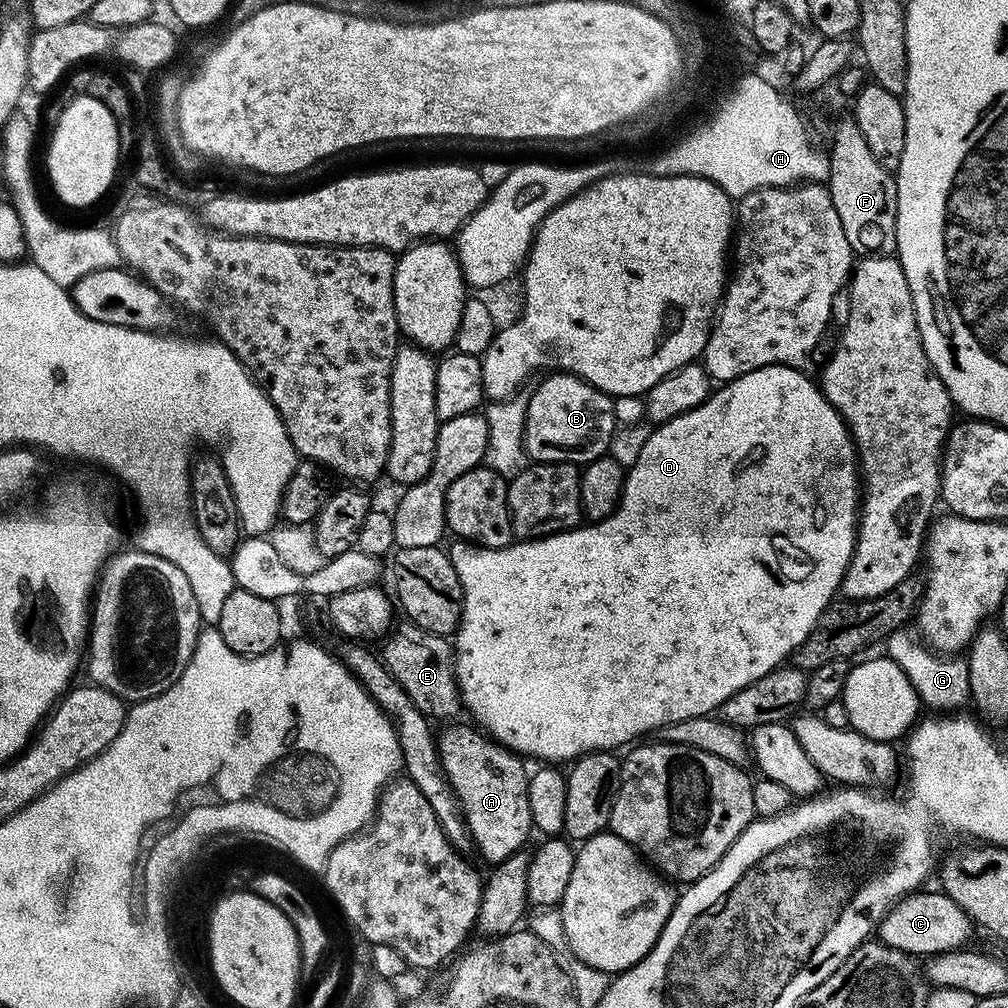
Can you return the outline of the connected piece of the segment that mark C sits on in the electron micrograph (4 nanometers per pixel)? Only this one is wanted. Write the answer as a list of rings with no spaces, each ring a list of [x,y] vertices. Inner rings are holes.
[[[924,891],[909,892],[903,900],[892,905],[888,913],[878,921],[878,939],[880,943],[907,952],[908,955],[917,958],[927,958],[936,956],[939,952],[954,952],[963,949],[967,945],[964,943],[972,936],[974,921],[964,913],[962,906],[958,906],[958,902],[954,902],[954,898],[950,898],[944,891]]]

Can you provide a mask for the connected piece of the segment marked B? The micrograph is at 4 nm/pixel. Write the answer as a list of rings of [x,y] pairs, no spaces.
[[[556,370],[551,374],[553,376],[546,377],[527,399],[524,448],[529,461],[549,464],[563,460],[597,460],[611,449],[608,447],[618,430],[613,397],[570,372]]]

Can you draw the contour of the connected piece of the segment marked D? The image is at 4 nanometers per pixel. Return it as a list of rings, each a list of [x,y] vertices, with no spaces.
[[[778,364],[778,365],[775,365],[775,368],[774,368],[774,373],[775,373],[775,372],[776,372],[776,380],[764,380],[764,376],[766,376],[766,372],[765,372],[765,369],[762,369],[762,368],[759,368],[759,369],[758,369],[758,370],[754,370],[754,371],[753,371],[753,372],[751,372],[751,373],[750,373],[750,374],[742,374],[742,375],[741,375],[741,376],[740,376],[740,377],[738,377],[738,378],[737,378],[737,380],[730,380],[730,381],[727,381],[727,383],[725,383],[725,384],[724,384],[724,385],[723,385],[723,386],[720,386],[720,387],[717,387],[717,388],[716,388],[716,389],[715,389],[715,391],[713,391],[713,392],[712,392],[712,393],[711,393],[711,396],[709,396],[709,397],[708,397],[708,399],[706,399],[706,400],[704,400],[704,401],[702,401],[702,403],[701,403],[701,404],[700,404],[700,405],[698,405],[698,407],[697,407],[697,408],[694,408],[694,409],[690,409],[690,410],[689,410],[689,411],[688,411],[688,412],[684,412],[684,413],[678,413],[678,414],[676,414],[676,415],[674,415],[674,416],[672,416],[672,417],[670,417],[670,419],[669,419],[669,420],[667,420],[667,421],[665,421],[665,422],[664,422],[664,423],[657,423],[657,424],[656,424],[656,425],[655,425],[655,427],[653,427],[653,428],[652,428],[652,429],[654,429],[654,430],[653,430],[653,432],[652,432],[652,433],[650,433],[650,434],[649,434],[649,436],[648,436],[648,437],[646,437],[646,438],[645,438],[645,440],[644,440],[644,445],[642,445],[642,446],[641,446],[641,448],[640,448],[640,453],[638,453],[638,454],[637,454],[637,456],[636,456],[636,461],[634,461],[634,462],[633,462],[633,464],[632,464],[632,468],[631,468],[631,464],[630,464],[630,467],[629,467],[629,468],[628,468],[628,469],[627,469],[627,472],[626,472],[626,475],[625,475],[625,477],[624,477],[624,488],[623,488],[623,490],[621,490],[621,492],[620,492],[620,502],[619,502],[619,504],[617,504],[617,505],[616,505],[616,508],[615,508],[615,509],[614,509],[614,511],[613,511],[613,512],[611,512],[611,514],[610,514],[610,515],[609,515],[609,516],[608,516],[608,517],[607,517],[607,518],[605,518],[605,519],[604,519],[604,520],[597,520],[597,521],[595,521],[595,522],[588,522],[588,523],[585,523],[585,524],[584,524],[584,525],[583,525],[583,526],[577,526],[577,527],[575,527],[575,528],[570,528],[570,529],[568,529],[568,531],[566,531],[566,532],[555,532],[555,534],[553,534],[553,536],[541,536],[541,537],[539,537],[539,538],[537,538],[537,539],[535,539],[535,540],[522,540],[522,541],[519,541],[519,542],[513,542],[513,543],[510,543],[510,544],[507,544],[507,546],[506,546],[506,547],[505,547],[505,548],[483,548],[483,547],[482,547],[482,545],[480,545],[480,544],[473,544],[473,543],[471,543],[471,542],[456,542],[456,545],[454,545],[454,546],[453,546],[453,548],[451,548],[451,547],[449,547],[449,548],[448,548],[448,549],[447,549],[447,553],[448,553],[448,556],[449,556],[449,557],[450,557],[450,558],[451,558],[451,559],[452,559],[452,565],[453,565],[453,566],[454,566],[454,570],[455,570],[455,571],[456,571],[456,573],[457,573],[457,574],[458,574],[458,578],[459,578],[459,579],[460,579],[460,585],[461,585],[461,586],[462,586],[462,594],[463,594],[463,595],[464,595],[464,605],[463,605],[463,606],[462,606],[462,610],[461,610],[461,611],[460,611],[460,622],[459,622],[459,624],[457,624],[457,625],[456,625],[456,630],[455,630],[455,633],[454,633],[454,663],[455,663],[455,666],[456,666],[456,684],[457,684],[457,686],[458,686],[458,688],[459,688],[459,691],[460,691],[460,703],[461,703],[461,705],[462,705],[462,708],[463,708],[463,711],[464,711],[464,712],[465,712],[465,713],[467,713],[467,711],[468,711],[468,712],[469,712],[469,714],[470,714],[470,715],[472,715],[472,716],[473,716],[473,718],[474,718],[474,719],[476,719],[476,720],[477,720],[477,722],[476,722],[476,721],[475,721],[475,723],[476,723],[476,724],[477,724],[477,725],[479,725],[479,727],[480,727],[480,728],[481,728],[481,729],[483,729],[483,731],[484,731],[484,732],[485,732],[485,733],[487,733],[487,735],[488,735],[488,736],[489,736],[489,737],[491,737],[491,739],[493,739],[493,740],[495,740],[495,741],[496,741],[496,743],[497,743],[497,744],[501,744],[501,745],[503,745],[503,746],[504,746],[504,747],[505,747],[505,748],[508,748],[508,749],[509,749],[509,751],[511,751],[511,752],[514,752],[514,753],[517,753],[517,754],[519,754],[519,755],[520,755],[520,756],[521,756],[521,757],[524,757],[524,758],[529,758],[529,757],[528,757],[528,756],[533,756],[533,758],[534,758],[534,759],[536,759],[536,760],[540,760],[540,761],[536,761],[536,762],[560,762],[560,761],[556,761],[556,760],[565,760],[565,762],[571,762],[571,761],[573,761],[573,760],[577,760],[577,758],[579,758],[579,756],[584,756],[584,755],[586,755],[586,754],[587,754],[587,752],[607,752],[607,751],[609,751],[609,750],[617,750],[617,749],[616,749],[616,748],[620,748],[620,747],[622,747],[622,746],[623,746],[623,744],[628,744],[628,743],[629,743],[629,744],[628,744],[628,745],[631,745],[631,744],[632,744],[632,743],[633,743],[633,742],[636,742],[636,741],[639,741],[639,740],[640,740],[640,739],[641,739],[641,738],[644,738],[644,737],[647,737],[647,736],[644,736],[644,735],[646,735],[646,734],[647,734],[647,732],[648,732],[648,735],[649,735],[649,734],[652,734],[652,733],[655,733],[655,731],[656,731],[656,729],[657,729],[657,728],[660,728],[660,727],[664,727],[664,726],[666,726],[666,725],[667,725],[667,724],[668,724],[668,723],[676,723],[676,722],[682,722],[682,720],[683,720],[683,719],[690,719],[690,718],[694,718],[694,717],[695,717],[695,716],[707,716],[707,715],[709,715],[709,714],[712,714],[712,713],[715,713],[715,712],[716,712],[716,711],[717,711],[717,709],[719,709],[719,707],[720,707],[720,705],[721,705],[721,704],[724,704],[724,703],[725,703],[725,702],[726,702],[726,698],[730,698],[730,694],[734,694],[734,693],[735,693],[735,692],[737,692],[737,691],[738,691],[738,690],[742,690],[742,689],[743,689],[743,688],[745,688],[745,687],[746,687],[746,686],[750,686],[750,682],[754,682],[754,681],[755,681],[755,680],[757,680],[757,679],[758,679],[758,678],[762,678],[762,677],[763,677],[763,676],[765,676],[765,675],[766,675],[766,673],[767,673],[767,672],[772,672],[772,671],[773,671],[773,670],[774,670],[774,669],[776,669],[776,668],[778,668],[778,667],[781,667],[781,665],[783,665],[783,664],[784,664],[784,663],[785,663],[785,661],[787,661],[787,660],[788,660],[788,659],[789,659],[789,657],[791,657],[791,655],[792,655],[792,653],[793,653],[793,652],[795,652],[795,651],[796,651],[796,648],[797,648],[797,647],[798,647],[798,646],[800,646],[800,645],[801,645],[801,644],[802,644],[802,642],[804,642],[804,641],[805,641],[805,640],[806,640],[806,638],[807,638],[807,637],[808,637],[808,635],[810,635],[810,634],[811,634],[811,633],[812,633],[812,628],[813,628],[813,626],[814,626],[814,625],[815,625],[815,624],[816,624],[816,623],[817,623],[817,622],[818,622],[818,618],[819,618],[819,617],[820,617],[820,616],[821,616],[821,615],[822,615],[822,614],[823,614],[823,612],[825,612],[825,610],[826,610],[826,609],[828,609],[828,606],[829,606],[829,604],[831,604],[831,603],[833,603],[833,600],[834,600],[834,597],[835,597],[835,596],[836,596],[836,595],[837,595],[837,593],[839,593],[839,592],[840,592],[840,583],[841,583],[841,582],[842,582],[842,578],[843,578],[843,577],[844,577],[844,575],[845,575],[845,574],[846,574],[846,570],[847,570],[847,569],[848,569],[848,563],[849,563],[849,562],[850,562],[850,558],[851,558],[851,557],[852,557],[852,551],[853,551],[853,550],[854,550],[854,546],[855,546],[855,545],[856,545],[856,526],[857,526],[857,523],[858,523],[858,509],[859,509],[859,506],[860,506],[860,498],[861,498],[861,495],[862,495],[862,481],[861,481],[861,479],[860,479],[860,473],[859,473],[859,471],[858,471],[858,457],[857,457],[857,455],[856,455],[856,446],[855,446],[855,443],[854,443],[854,441],[853,441],[853,439],[852,439],[852,437],[851,437],[851,436],[849,436],[849,435],[848,435],[848,427],[847,427],[847,426],[845,426],[845,425],[844,425],[844,419],[843,419],[843,418],[842,418],[842,417],[840,417],[840,413],[839,413],[839,412],[837,412],[837,411],[836,411],[836,408],[835,408],[835,406],[833,406],[833,405],[832,405],[832,403],[830,403],[830,401],[828,401],[828,400],[827,400],[827,399],[826,399],[826,398],[825,398],[825,397],[824,397],[824,393],[823,393],[823,391],[822,391],[822,389],[821,389],[821,387],[820,387],[820,385],[819,385],[819,383],[817,383],[817,381],[816,381],[816,380],[815,380],[815,379],[813,379],[813,380],[811,380],[811,378],[810,378],[810,377],[808,377],[808,376],[804,376],[804,375],[808,375],[808,374],[805,374],[805,373],[804,373],[804,372],[803,372],[803,371],[801,371],[801,369],[798,369],[798,368],[787,368],[787,366],[786,366],[786,365],[784,365],[784,364]]]

